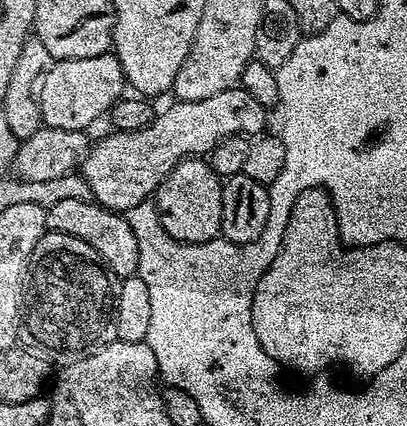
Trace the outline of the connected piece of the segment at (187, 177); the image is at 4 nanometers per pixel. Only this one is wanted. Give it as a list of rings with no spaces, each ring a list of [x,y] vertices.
[[[200,157],[184,159],[161,181],[154,196],[164,234],[179,243],[209,243],[217,238],[222,225],[223,192],[221,176],[212,168],[211,162]]]

